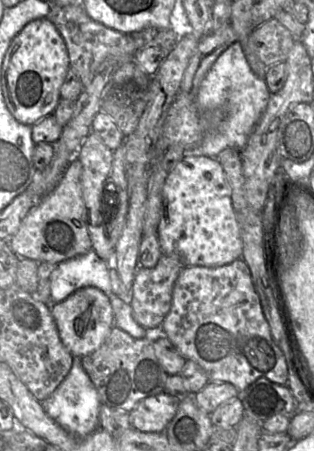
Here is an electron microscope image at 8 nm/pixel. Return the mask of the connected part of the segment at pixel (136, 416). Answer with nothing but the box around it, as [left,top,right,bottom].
[129,392,178,433]

